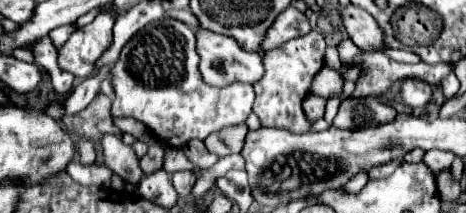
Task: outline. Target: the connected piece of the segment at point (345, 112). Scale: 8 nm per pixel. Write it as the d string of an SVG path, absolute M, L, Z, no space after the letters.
M346 97L340 103L340 111L334 119L334 127L338 129L362 129L374 127L382 123L390 123L396 117L396 109L378 101L376 97Z

